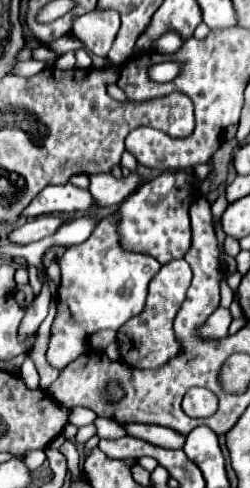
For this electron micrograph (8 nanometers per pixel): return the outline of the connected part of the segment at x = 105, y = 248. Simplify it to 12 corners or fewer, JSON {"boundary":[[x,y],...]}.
{"boundary":[[118,212],[58,258],[46,352],[64,368],[94,332],[144,310],[160,264],[120,242]]}

